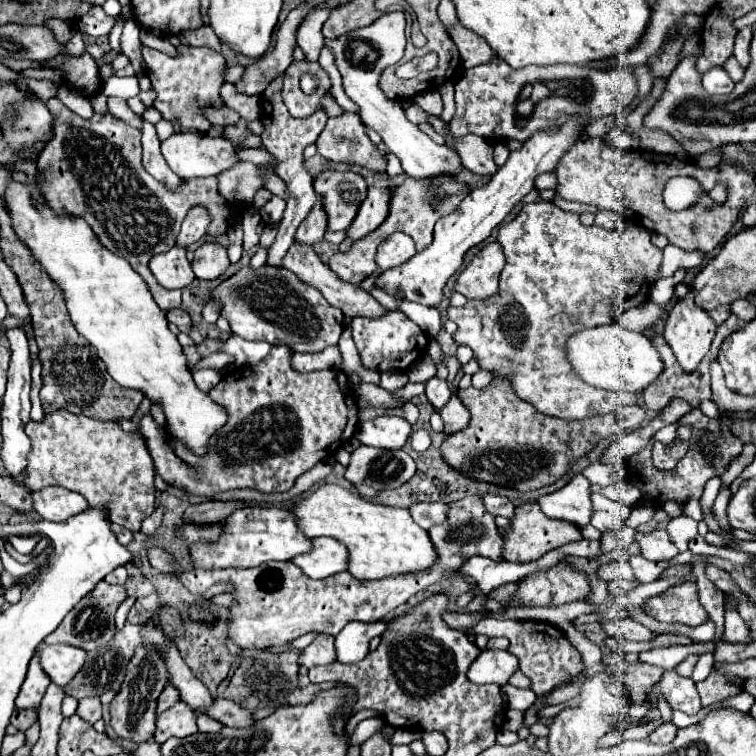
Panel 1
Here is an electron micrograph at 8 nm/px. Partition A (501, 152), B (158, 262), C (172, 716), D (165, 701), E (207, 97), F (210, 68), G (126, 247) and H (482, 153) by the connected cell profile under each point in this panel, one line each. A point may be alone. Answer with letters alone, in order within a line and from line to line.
A
B
C
D
E F
G
H

